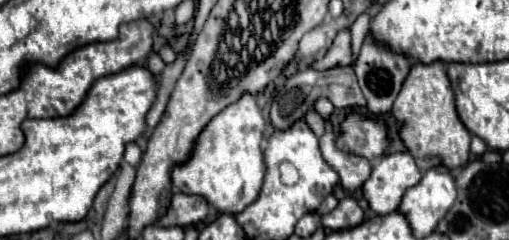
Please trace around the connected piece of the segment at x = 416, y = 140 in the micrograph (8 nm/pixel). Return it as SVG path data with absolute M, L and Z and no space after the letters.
M416 63L406 77L400 95L394 101L392 117L400 123L400 139L416 159L418 169L424 173L432 167L444 165L446 169L464 167L470 157L470 133L462 125L456 115L454 93L450 89L450 81L444 73L442 63L422 65Z

